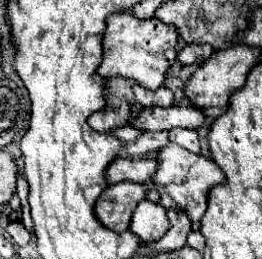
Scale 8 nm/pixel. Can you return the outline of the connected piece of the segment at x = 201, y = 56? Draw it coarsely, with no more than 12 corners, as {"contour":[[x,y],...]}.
{"contour":[[187,44],[181,64],[203,64],[213,54],[209,44]]}

